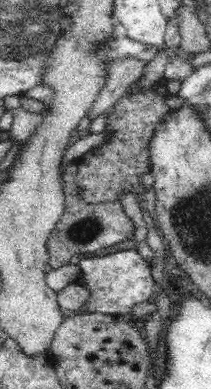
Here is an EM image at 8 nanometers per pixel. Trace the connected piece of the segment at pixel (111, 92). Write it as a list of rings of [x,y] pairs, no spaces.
[[[123,58],[112,61],[106,70],[104,86],[99,90],[99,96],[92,104],[86,116],[90,122],[112,108],[127,93],[127,90],[143,75],[145,64],[136,58]]]

